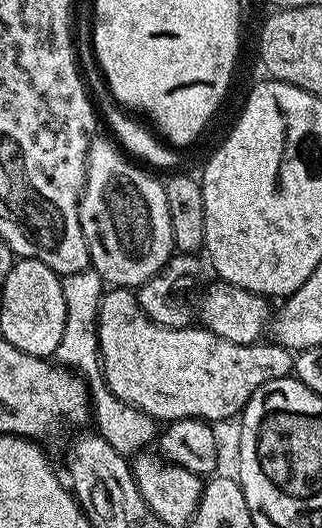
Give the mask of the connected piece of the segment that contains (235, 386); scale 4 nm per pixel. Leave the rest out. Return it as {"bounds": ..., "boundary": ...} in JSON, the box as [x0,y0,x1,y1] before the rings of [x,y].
{"bounds":[97,288,294,424],"boundary":[[[109,288],[101,295],[101,306],[97,310],[97,345],[102,369],[105,368],[105,382],[109,385],[108,393],[126,405],[144,411],[158,423],[168,424],[176,422],[178,418],[200,418],[217,424],[220,418],[236,419],[255,391],[294,373],[294,351],[286,350],[284,346],[244,346],[223,340],[204,328],[173,329],[159,326],[146,318],[132,289]]]}

